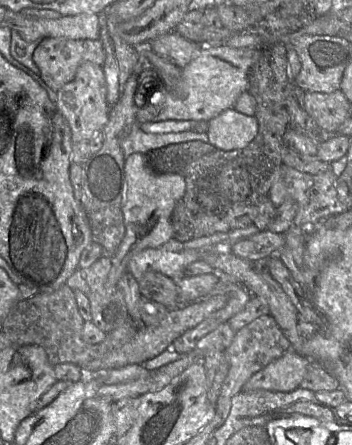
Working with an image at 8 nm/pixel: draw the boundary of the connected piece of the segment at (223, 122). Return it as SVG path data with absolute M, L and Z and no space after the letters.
M229 108L208 121L208 142L223 151L245 148L258 133L255 116Z

